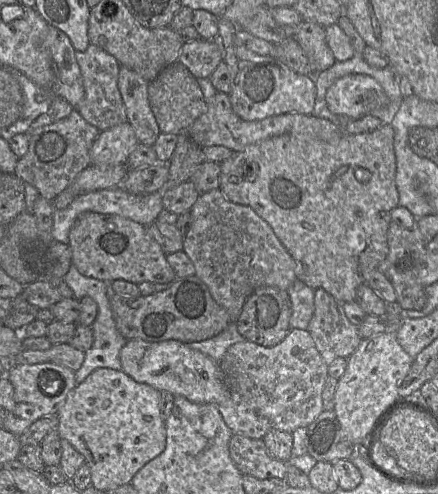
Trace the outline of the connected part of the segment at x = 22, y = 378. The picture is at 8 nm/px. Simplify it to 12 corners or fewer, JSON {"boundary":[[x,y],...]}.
{"boundary":[[52,363],[5,373],[15,408],[3,429],[20,436],[55,416],[76,387],[75,372]]}

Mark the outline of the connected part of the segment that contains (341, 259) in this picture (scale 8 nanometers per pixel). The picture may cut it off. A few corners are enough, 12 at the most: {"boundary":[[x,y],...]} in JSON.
{"boundary":[[394,129],[220,163],[296,279],[356,300],[400,206]]}

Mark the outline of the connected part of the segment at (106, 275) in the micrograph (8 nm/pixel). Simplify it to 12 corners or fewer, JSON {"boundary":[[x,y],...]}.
{"boundary":[[83,212],[72,264],[105,282],[177,278],[147,226]]}

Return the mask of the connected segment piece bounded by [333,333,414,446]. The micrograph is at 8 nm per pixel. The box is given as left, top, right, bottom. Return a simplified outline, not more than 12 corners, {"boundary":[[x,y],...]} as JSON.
{"boundary":[[396,333],[362,339],[338,379],[334,412],[361,445],[399,395],[414,358]]}

